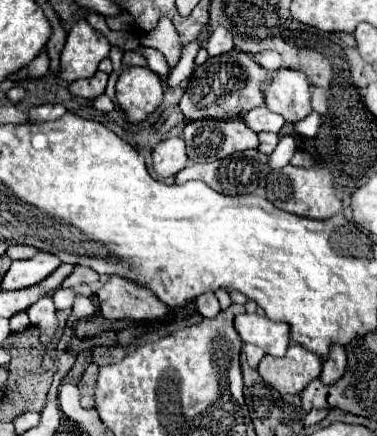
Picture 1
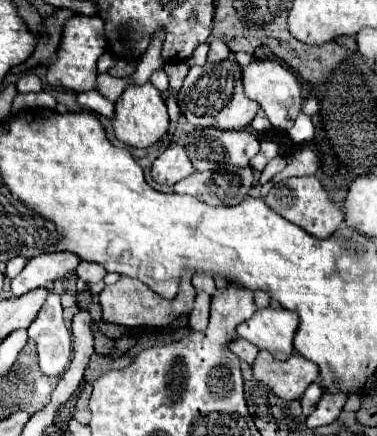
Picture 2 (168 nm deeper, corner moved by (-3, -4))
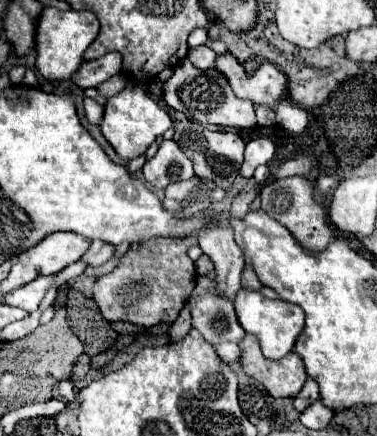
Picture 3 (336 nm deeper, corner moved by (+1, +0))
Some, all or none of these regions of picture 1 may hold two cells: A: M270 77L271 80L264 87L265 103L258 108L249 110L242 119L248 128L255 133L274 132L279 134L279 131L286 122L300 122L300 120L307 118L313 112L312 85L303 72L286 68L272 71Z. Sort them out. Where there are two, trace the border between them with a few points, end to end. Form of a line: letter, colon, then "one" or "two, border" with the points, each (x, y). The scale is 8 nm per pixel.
A: two, border (263, 104), (271, 111), (278, 113), (286, 121)

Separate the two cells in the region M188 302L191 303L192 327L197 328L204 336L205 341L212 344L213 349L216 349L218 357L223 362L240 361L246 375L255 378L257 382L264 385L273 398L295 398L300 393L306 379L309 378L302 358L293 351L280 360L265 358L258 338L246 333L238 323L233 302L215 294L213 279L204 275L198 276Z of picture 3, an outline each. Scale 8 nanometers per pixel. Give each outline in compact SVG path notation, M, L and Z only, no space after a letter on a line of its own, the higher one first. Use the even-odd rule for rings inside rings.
M204 275L197 277L194 291L191 292L188 302L191 303L192 327L197 328L204 336L205 341L212 344L223 362L238 362L241 357L240 342L241 339L244 339L246 332L238 323L233 302L216 295L213 279Z
M248 333L240 348L244 372L264 385L273 398L295 398L309 378L304 361L293 351L280 360L270 360L262 354L258 338Z

